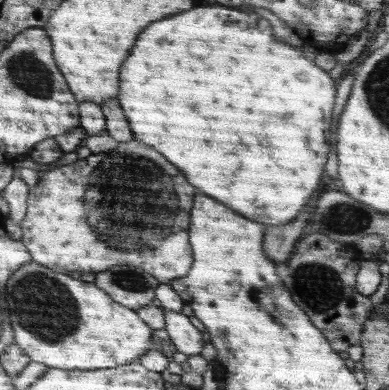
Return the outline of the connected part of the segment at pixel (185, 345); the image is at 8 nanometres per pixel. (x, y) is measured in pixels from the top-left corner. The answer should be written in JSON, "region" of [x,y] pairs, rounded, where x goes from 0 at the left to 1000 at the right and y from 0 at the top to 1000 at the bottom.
{"region":[[[429,795],[424,805],[429,805],[427,846],[442,882],[450,882],[452,897],[470,903],[483,915],[491,908],[512,908],[527,882],[517,867],[517,851],[486,826],[486,815],[476,805],[465,805],[465,797]]]}

